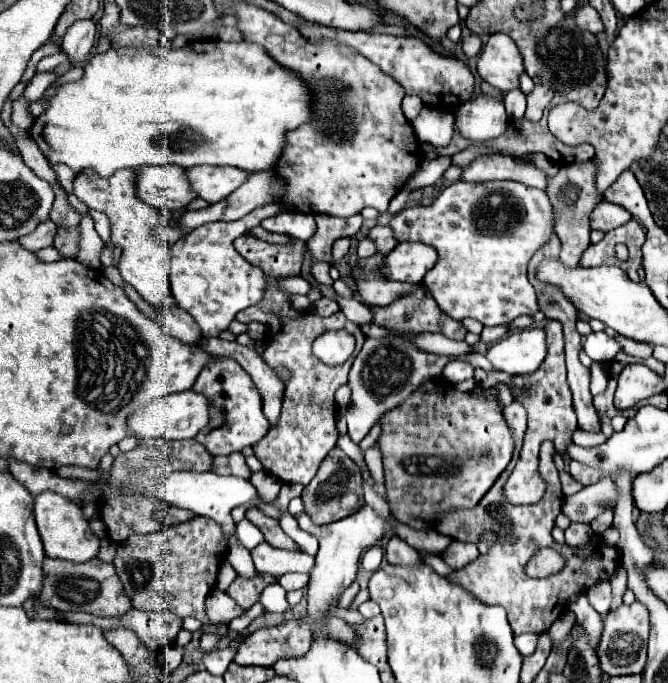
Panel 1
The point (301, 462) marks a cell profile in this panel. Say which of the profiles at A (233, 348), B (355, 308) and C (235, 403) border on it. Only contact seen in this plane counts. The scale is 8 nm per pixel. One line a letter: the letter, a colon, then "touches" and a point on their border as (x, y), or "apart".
A: touches (280, 406)
B: touches (347, 318)
C: touches (263, 437)

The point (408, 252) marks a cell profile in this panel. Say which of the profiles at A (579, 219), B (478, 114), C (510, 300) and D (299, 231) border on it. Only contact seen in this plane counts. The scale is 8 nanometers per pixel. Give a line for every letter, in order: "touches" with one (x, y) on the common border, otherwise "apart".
A: apart
B: apart
C: touches (427, 244)
D: apart

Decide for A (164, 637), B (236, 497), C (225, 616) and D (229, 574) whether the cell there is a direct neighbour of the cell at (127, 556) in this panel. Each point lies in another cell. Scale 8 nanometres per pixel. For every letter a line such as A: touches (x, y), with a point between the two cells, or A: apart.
A: touches (158, 610)
B: touches (221, 530)
C: touches (205, 609)
D: touches (217, 573)

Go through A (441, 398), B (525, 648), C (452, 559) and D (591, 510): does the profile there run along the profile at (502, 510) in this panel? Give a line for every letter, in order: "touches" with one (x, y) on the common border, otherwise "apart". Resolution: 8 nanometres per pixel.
A: touches (497, 477)
B: touches (526, 632)
C: touches (465, 541)
D: touches (561, 504)

